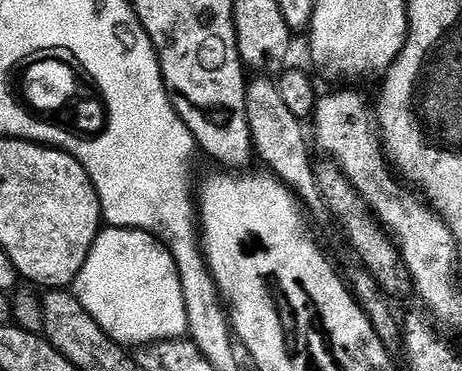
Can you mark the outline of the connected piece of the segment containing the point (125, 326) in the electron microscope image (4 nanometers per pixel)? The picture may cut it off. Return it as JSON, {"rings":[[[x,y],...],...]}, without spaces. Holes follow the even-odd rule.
{"rings":[[[112,226],[100,230],[78,277],[77,294],[100,329],[116,343],[128,348],[179,341],[188,334],[185,297],[172,256],[158,239],[145,231]],[[107,286],[131,287],[131,299],[125,300],[120,307],[110,307],[99,296]]]}

